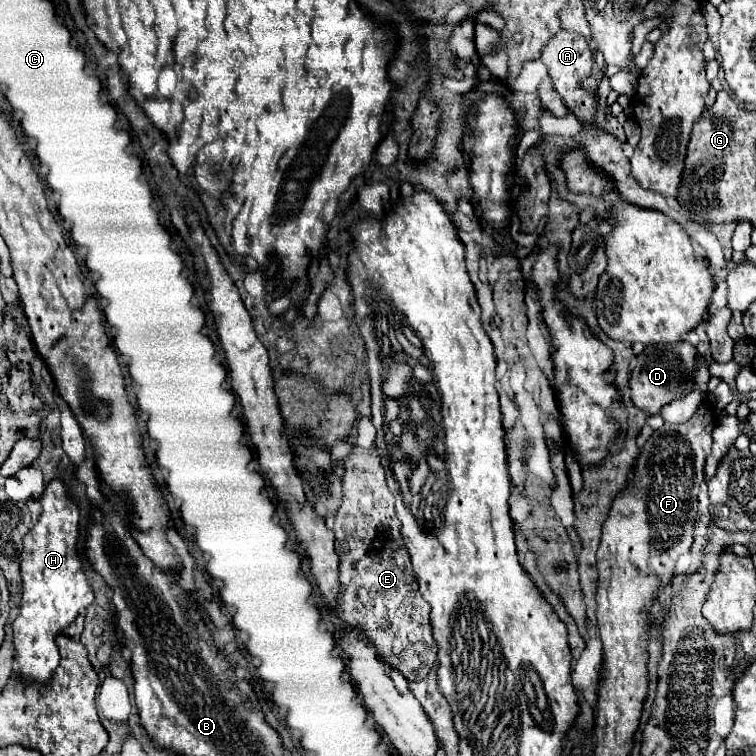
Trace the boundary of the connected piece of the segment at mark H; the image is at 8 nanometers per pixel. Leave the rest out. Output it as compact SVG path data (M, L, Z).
M53 479L41 495L41 517L23 537L21 577L23 599L21 611L13 621L15 633L15 667L17 675L29 681L49 681L59 665L55 637L75 621L75 617L93 603L93 589L83 573L77 541L79 541L79 507L67 497L61 479Z

